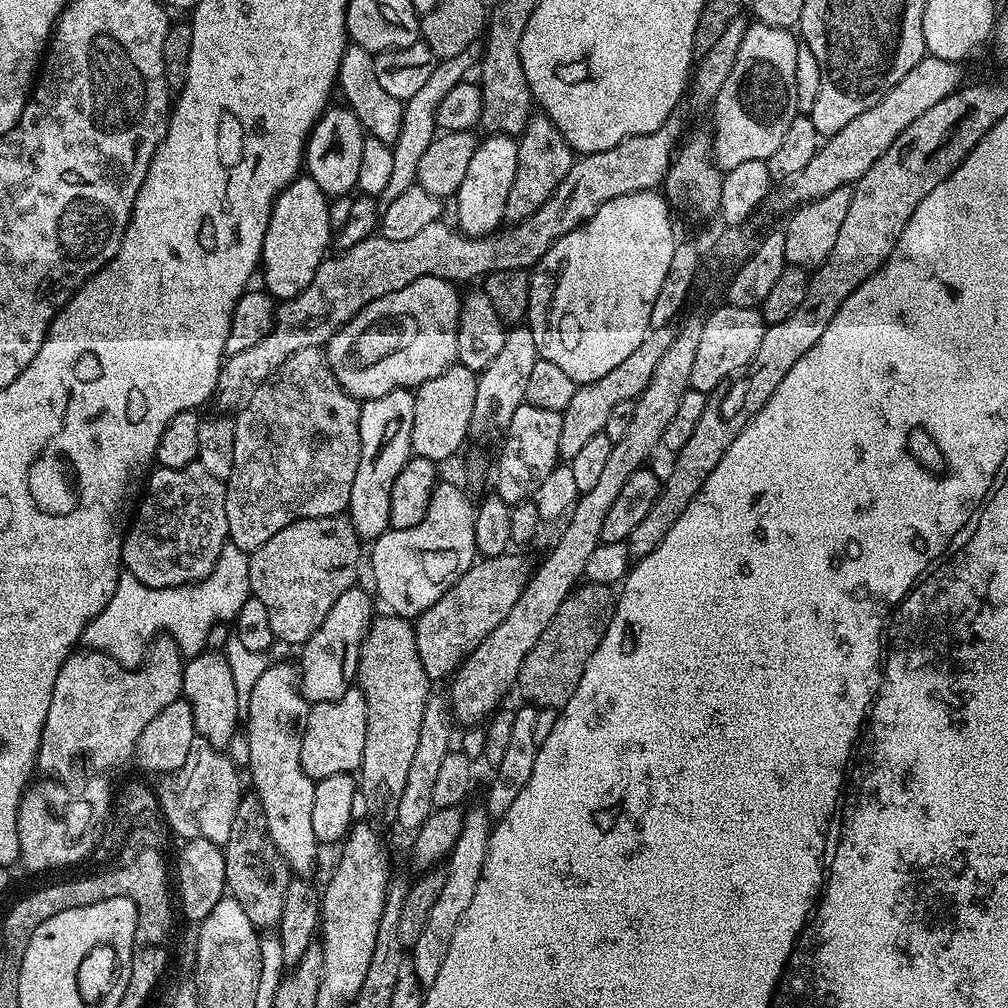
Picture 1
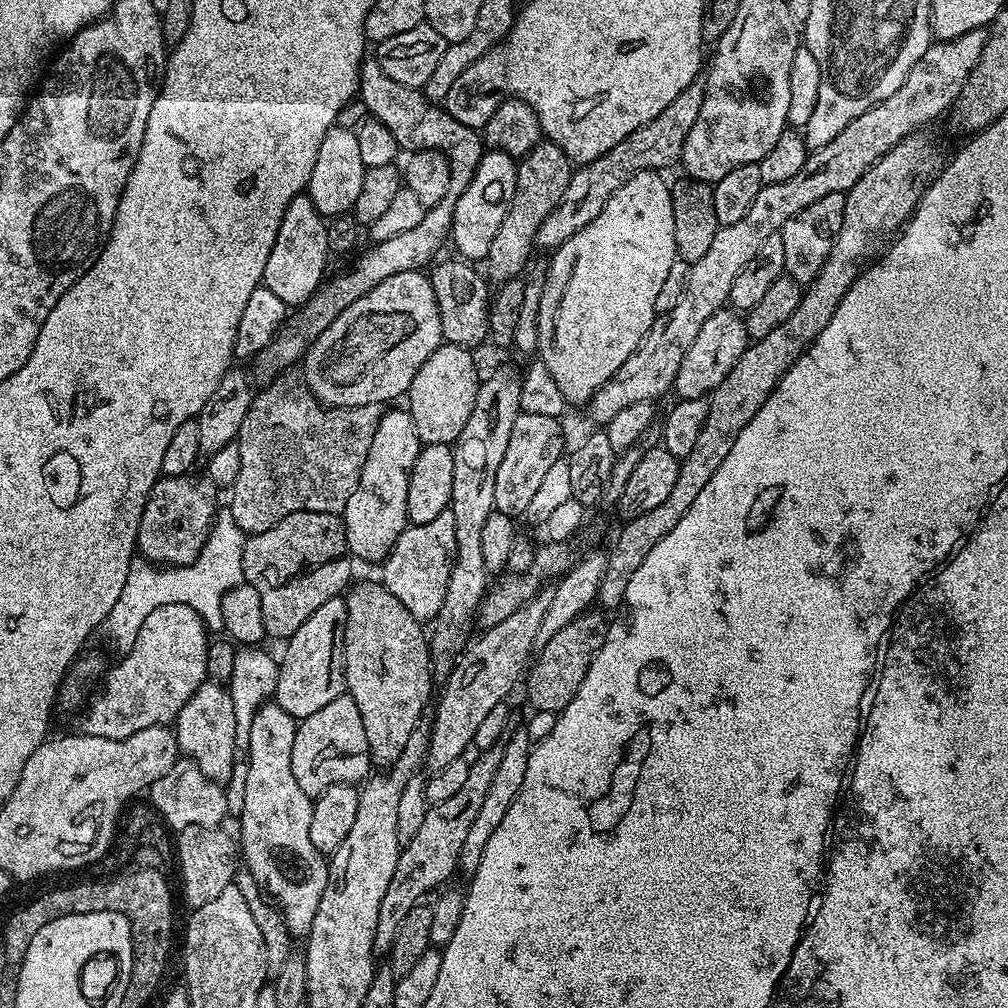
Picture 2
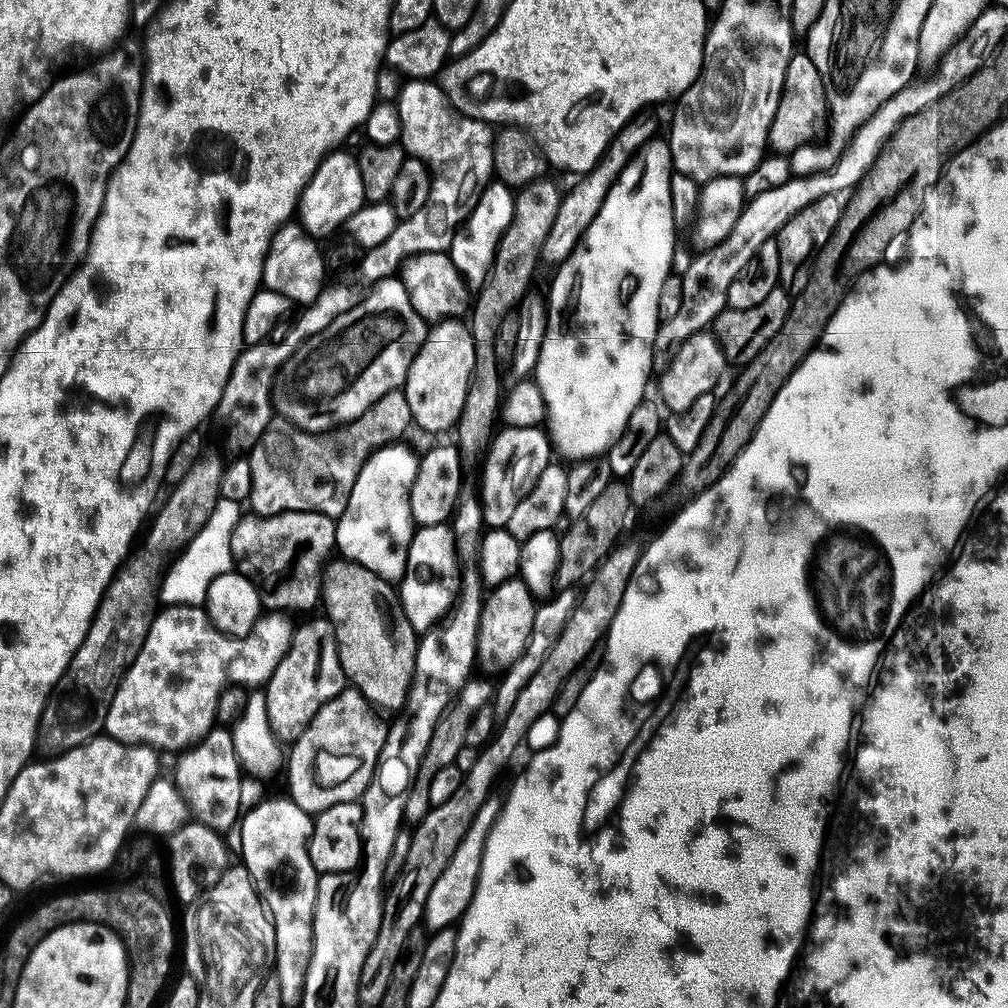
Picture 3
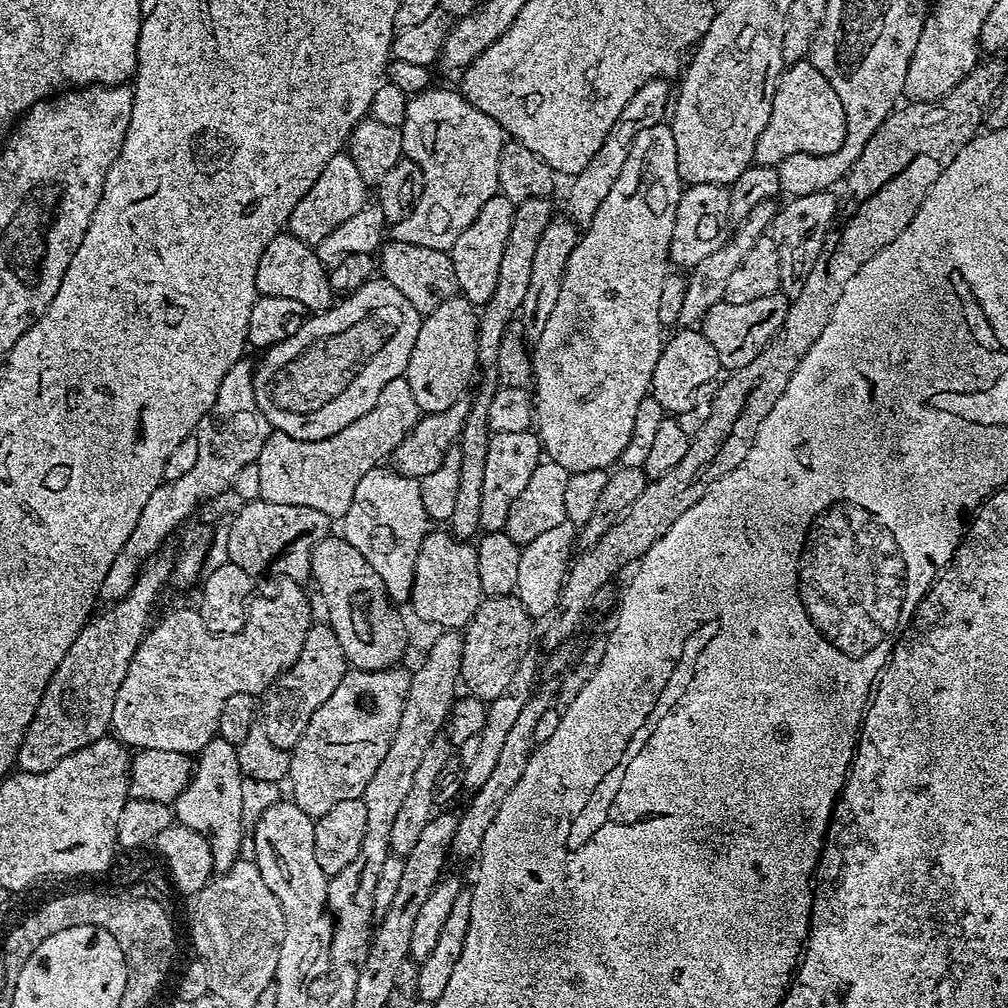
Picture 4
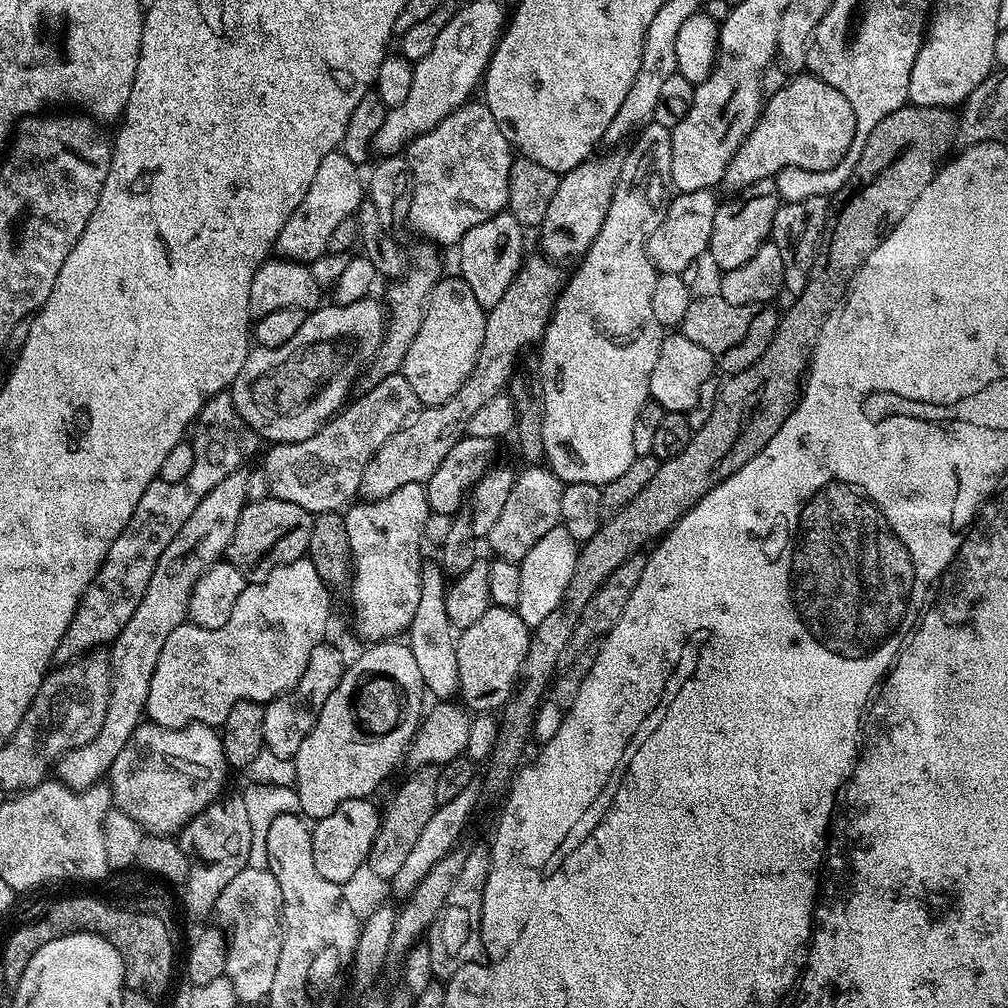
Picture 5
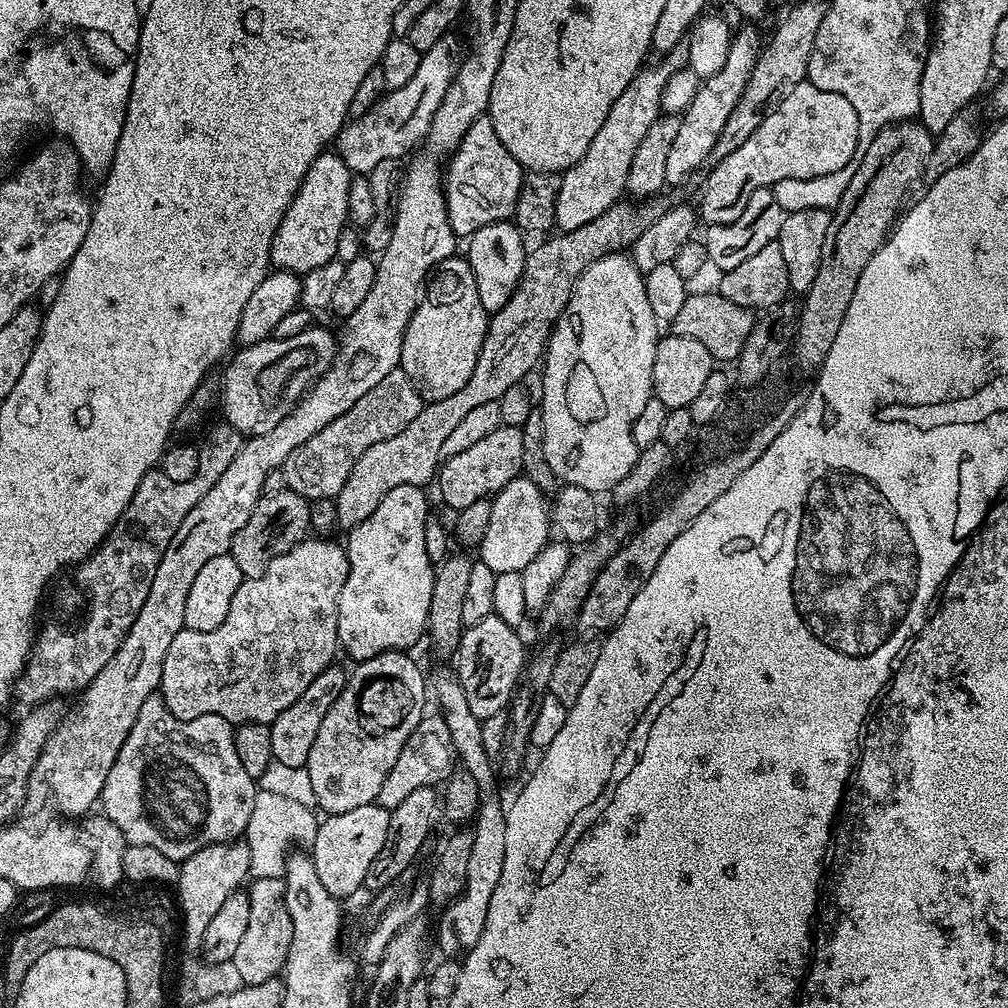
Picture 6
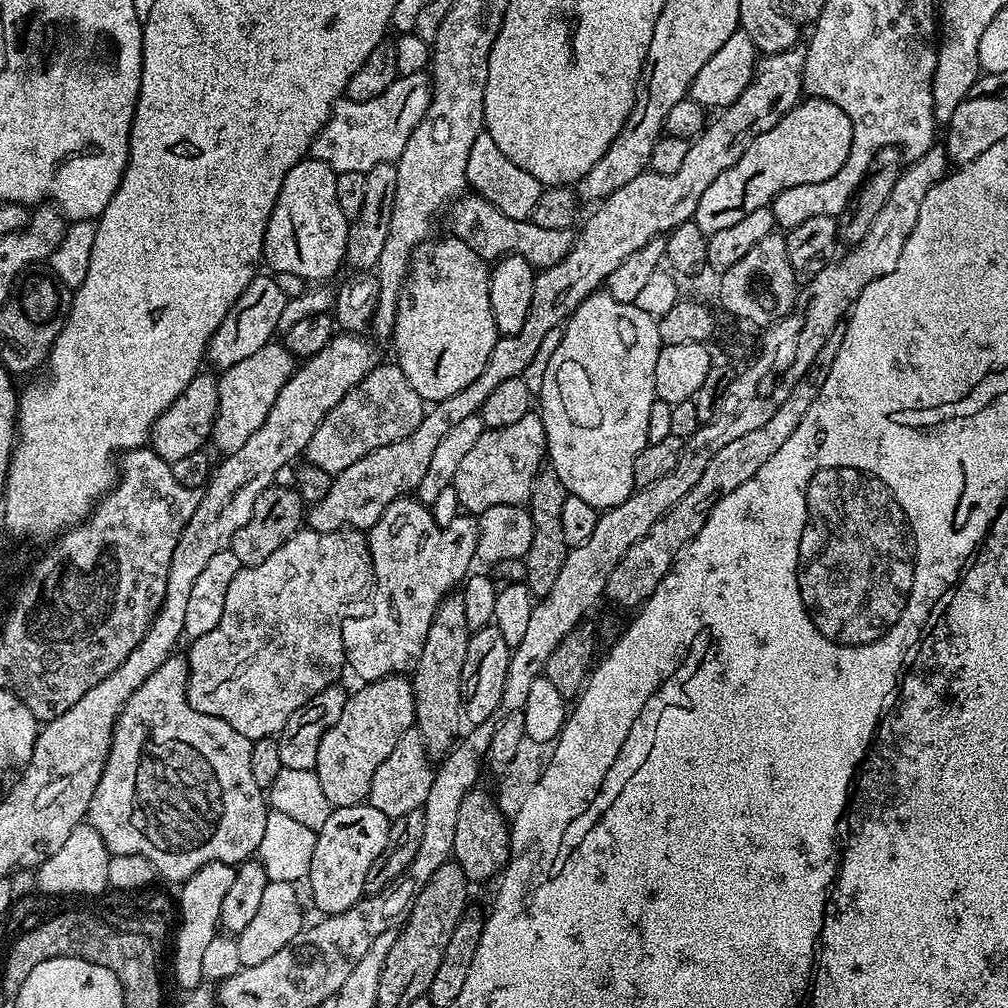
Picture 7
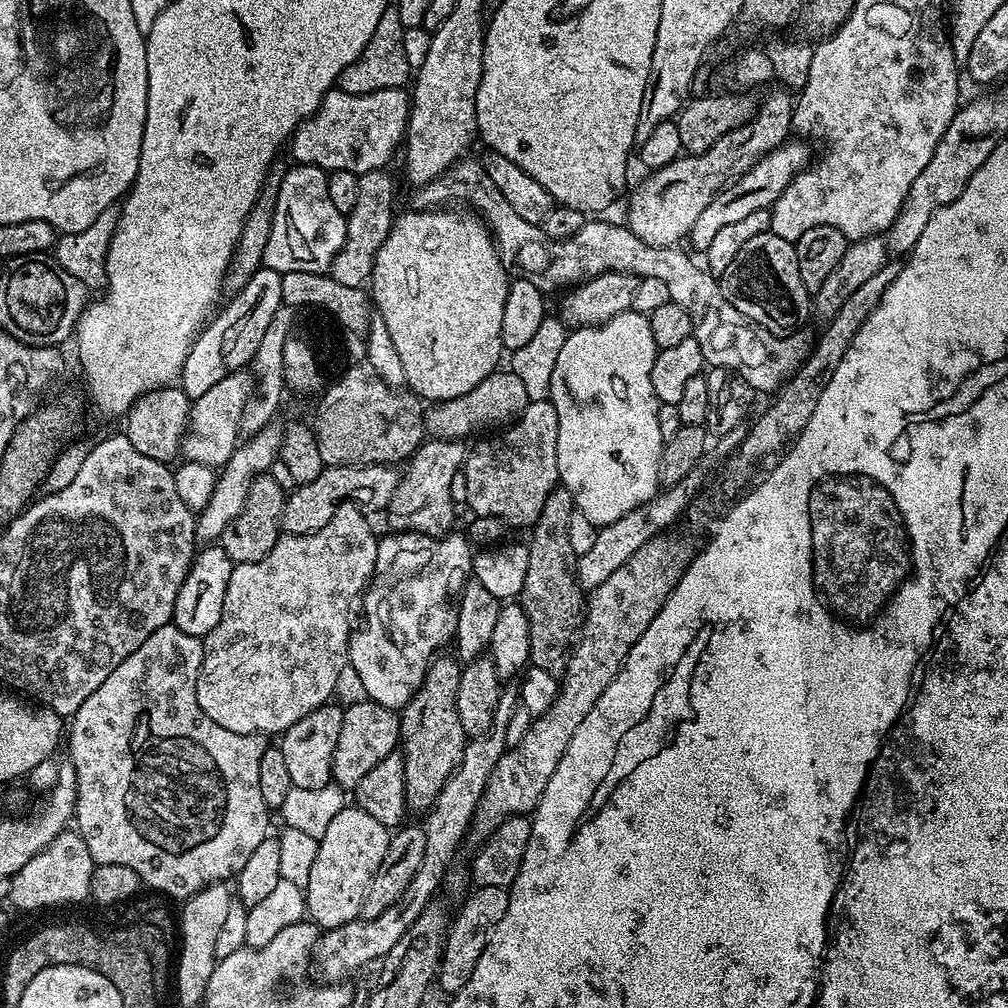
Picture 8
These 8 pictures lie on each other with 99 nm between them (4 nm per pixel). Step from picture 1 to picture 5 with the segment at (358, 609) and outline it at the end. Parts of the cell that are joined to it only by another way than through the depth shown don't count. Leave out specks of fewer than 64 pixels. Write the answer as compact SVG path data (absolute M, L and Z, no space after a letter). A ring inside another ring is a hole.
M331 642L319 644L310 654L310 662L306 662L306 670L302 678L286 694L282 694L277 700L270 700L264 707L264 748L278 758L292 760L298 754L298 746L310 734L318 714L322 714L322 706L326 706L326 698L334 694L334 686L342 678L346 667L346 659Z

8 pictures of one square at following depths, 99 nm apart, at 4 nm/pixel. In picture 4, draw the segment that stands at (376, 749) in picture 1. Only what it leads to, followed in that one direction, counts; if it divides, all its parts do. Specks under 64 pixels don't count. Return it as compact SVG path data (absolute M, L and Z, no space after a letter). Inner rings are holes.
M329 534L314 546L312 557L310 558L312 567L311 583L316 583L316 588L320 591L320 600L324 603L326 623L334 630L338 638L338 646L342 646L342 654L349 665L357 672L377 672L383 668L391 668L399 665L404 656L404 651L408 648L408 632L404 629L404 620L400 617L397 605L386 594L386 588L382 578L374 574L374 566L350 546L350 542L345 540L343 535Z

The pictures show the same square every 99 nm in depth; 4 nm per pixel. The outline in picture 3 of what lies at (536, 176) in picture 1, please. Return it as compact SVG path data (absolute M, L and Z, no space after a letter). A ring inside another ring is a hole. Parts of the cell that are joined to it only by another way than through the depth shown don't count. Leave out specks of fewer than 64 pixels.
M541 178L525 184L523 188L515 193L514 218L510 218L510 226L502 234L498 242L498 250L494 254L494 266L490 268L490 274L484 285L479 287L477 294L470 304L470 327L474 338L474 370L470 378L470 386L466 394L466 402L462 406L462 414L456 420L454 429L454 443L460 449L460 463L479 465L485 459L490 448L490 437L493 435L492 423L498 420L498 411L502 406L502 396L500 400L500 368L502 362L496 357L496 335L498 326L506 317L513 313L513 310L521 303L520 299L528 292L528 287L532 284L532 279L536 276L536 267L541 267L542 242L546 242L546 234L550 234L550 226L554 226L554 218L558 218L558 206L562 195L562 188L559 188L554 181L549 178Z

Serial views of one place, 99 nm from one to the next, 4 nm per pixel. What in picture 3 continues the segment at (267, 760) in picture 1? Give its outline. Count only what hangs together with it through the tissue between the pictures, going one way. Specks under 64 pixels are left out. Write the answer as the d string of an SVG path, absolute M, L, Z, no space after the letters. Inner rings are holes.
M269 795L261 800L256 807L249 808L243 813L238 824L240 852L244 855L242 867L252 875L252 880L256 883L264 907L267 908L268 914L274 922L274 930L276 931L274 974L282 985L282 1002L285 1006L296 1006L304 996L306 970L310 970L310 958L314 946L312 923L314 922L321 873L317 872L314 862L310 862L310 850L308 849L313 817L302 811L287 795L271 796Z

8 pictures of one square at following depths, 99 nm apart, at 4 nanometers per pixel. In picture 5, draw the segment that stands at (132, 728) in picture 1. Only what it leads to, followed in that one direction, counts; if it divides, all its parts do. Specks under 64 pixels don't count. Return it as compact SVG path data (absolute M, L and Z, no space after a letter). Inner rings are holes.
M301 558L286 566L278 566L274 570L270 570L268 577L260 584L245 583L242 594L238 594L238 602L234 602L234 610L230 614L230 622L226 622L226 626L222 626L218 630L206 630L191 622L180 624L178 630L174 630L170 634L170 638L166 638L166 646L162 646L162 654L158 654L158 666L154 666L154 672L150 678L149 694L144 706L147 719L163 728L189 728L192 724L220 726L230 712L230 708L239 700L252 700L260 705L265 705L268 701L277 700L282 694L289 692L302 678L302 674L306 670L306 662L310 662L310 654L314 654L314 650L319 644L325 643L327 636L324 635L328 632L328 619L332 616L332 596L328 592L331 592L329 585L325 584L318 574L318 570L314 568L314 562Z

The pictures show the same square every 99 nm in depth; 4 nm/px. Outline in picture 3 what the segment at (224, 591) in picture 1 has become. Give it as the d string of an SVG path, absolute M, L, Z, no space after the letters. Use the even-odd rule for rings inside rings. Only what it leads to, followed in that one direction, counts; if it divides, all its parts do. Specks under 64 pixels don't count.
M223 498L216 503L214 510L210 510L210 518L206 518L202 530L198 530L196 537L167 565L166 571L159 581L158 596L165 605L203 605L210 582L214 582L214 578L218 578L218 574L233 571L232 535L241 515L242 504L240 502Z

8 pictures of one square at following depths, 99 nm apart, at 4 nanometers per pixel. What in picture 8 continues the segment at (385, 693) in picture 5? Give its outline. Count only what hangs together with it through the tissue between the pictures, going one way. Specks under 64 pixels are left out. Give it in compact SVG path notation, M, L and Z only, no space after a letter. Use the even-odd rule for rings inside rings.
M360 698L357 704L347 705L342 718L342 731L338 733L338 746L334 746L332 779L345 790L355 789L358 782L382 758L397 751L400 744L400 717L393 709Z

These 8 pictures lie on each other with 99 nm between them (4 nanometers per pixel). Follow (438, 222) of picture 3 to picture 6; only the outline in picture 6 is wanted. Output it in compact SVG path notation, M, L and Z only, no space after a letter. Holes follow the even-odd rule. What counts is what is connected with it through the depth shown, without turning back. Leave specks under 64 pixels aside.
M487 114L480 116L478 122L474 122L474 126L470 126L470 130L466 130L456 151L447 157L446 171L442 176L444 201L448 207L448 221L456 237L467 238L487 224L511 221L516 215L518 194L521 186L524 185L525 175L525 169L521 168L513 158L510 150L506 150L506 146L502 146L502 138L498 138L498 134L494 134L492 119Z

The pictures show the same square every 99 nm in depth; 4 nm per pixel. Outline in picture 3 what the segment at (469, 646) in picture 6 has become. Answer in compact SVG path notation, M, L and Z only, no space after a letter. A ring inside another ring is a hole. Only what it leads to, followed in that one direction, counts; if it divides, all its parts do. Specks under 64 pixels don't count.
M521 578L502 582L485 595L484 606L480 611L480 621L478 622L478 638L476 639L476 658L479 667L489 668L490 671L498 671L497 673L499 673L515 663L526 650L531 628L534 626L537 607L534 595Z

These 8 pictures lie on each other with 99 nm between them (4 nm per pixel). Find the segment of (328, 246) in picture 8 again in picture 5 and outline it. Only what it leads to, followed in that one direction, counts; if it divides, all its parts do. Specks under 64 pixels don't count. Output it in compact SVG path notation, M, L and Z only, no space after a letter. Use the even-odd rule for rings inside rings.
M343 150L326 154L318 165L318 174L314 174L314 182L310 182L310 190L306 190L306 198L298 202L298 210L290 214L286 226L276 239L276 248L281 257L301 262L317 260L333 247L332 235L360 211L361 202L366 199L366 184L360 180L361 169L350 158L346 158Z

